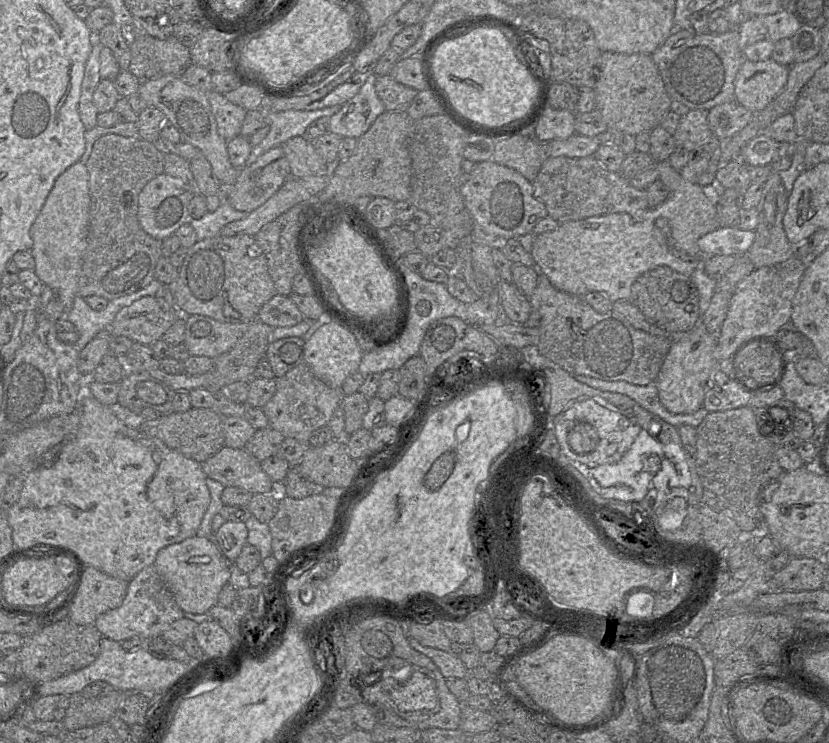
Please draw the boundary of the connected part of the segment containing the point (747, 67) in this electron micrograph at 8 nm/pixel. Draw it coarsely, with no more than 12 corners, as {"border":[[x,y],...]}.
{"border":[[745,59],[734,99],[753,113],[784,89],[789,66]]}

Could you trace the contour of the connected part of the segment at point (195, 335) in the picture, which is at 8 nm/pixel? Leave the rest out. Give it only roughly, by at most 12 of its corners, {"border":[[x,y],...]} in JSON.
{"border":[[185,315],[184,345],[191,356],[229,351],[248,323]]}

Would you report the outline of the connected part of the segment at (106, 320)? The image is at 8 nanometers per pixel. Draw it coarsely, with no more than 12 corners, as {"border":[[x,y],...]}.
{"border":[[154,279],[134,293],[94,310],[79,295],[65,313],[79,334],[81,350],[114,320],[117,312],[163,284]]}

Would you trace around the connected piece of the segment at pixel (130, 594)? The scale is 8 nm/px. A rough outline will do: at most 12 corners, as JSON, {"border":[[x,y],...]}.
{"border":[[154,566],[94,627],[117,642],[149,640],[183,617]]}

